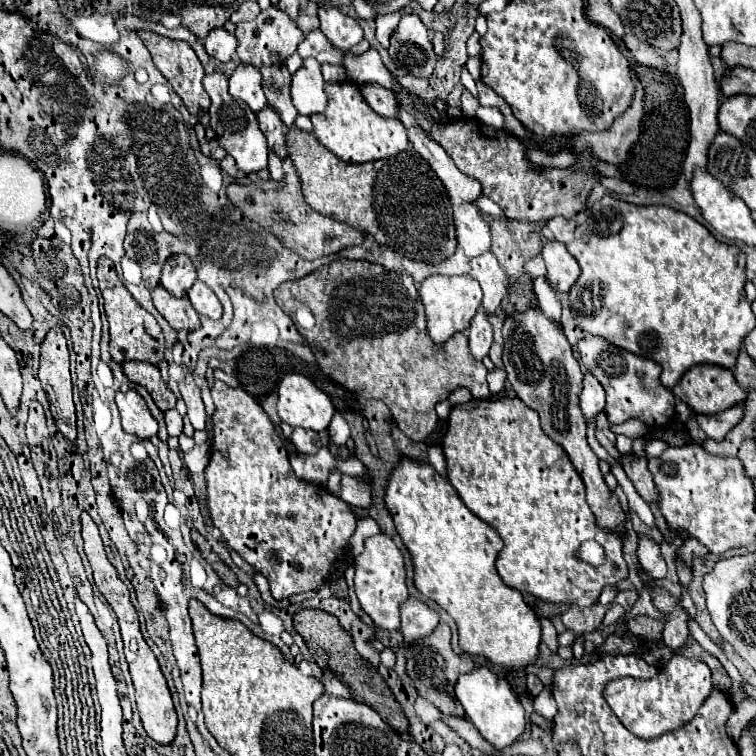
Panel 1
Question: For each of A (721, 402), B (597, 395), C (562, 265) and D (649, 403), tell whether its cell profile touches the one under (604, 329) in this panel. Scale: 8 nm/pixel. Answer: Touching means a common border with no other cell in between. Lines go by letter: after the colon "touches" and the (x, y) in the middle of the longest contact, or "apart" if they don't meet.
A: touches (700, 364)
B: apart
C: touches (578, 265)
D: touches (633, 353)

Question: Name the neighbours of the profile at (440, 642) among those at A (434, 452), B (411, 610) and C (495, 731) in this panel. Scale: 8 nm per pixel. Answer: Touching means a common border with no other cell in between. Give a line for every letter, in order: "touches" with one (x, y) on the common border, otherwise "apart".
A: apart
B: touches (425, 635)
C: touches (456, 694)

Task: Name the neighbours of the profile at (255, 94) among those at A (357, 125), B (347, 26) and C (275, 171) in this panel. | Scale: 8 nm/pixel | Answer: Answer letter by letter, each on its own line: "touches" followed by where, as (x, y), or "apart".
A: apart
B: apart
C: apart

